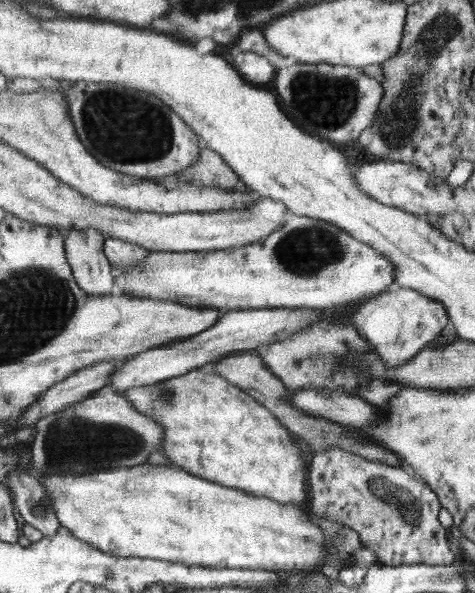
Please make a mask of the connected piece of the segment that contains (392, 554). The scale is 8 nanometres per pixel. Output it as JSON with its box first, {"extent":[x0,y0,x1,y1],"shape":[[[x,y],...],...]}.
{"extent":[308,447,456,566],"shape":[[[338,447],[313,453],[310,466],[308,486],[311,487],[312,502],[309,504],[309,511],[315,518],[338,522],[356,531],[361,544],[376,552],[381,565],[456,566],[456,554],[450,550],[450,544],[446,540],[446,528],[438,522],[441,502],[438,502],[437,494],[428,488],[427,483],[411,470],[404,466],[372,461]]]}

